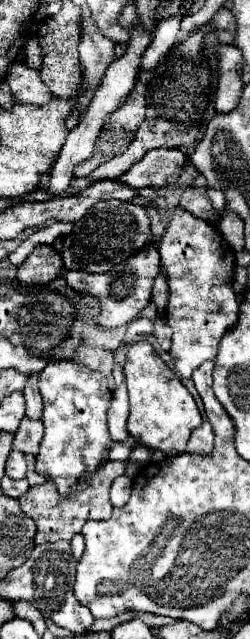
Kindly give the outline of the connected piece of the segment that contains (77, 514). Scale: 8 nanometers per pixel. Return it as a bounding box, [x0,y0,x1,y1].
[19,445,151,543]

